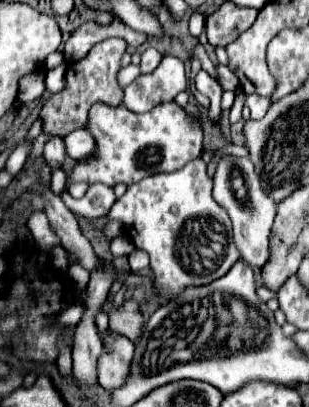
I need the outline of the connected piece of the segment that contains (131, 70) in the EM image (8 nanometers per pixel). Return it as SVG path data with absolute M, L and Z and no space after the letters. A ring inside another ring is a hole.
M127 65L127 67L123 67L123 69L119 71L119 85L127 87L127 85L133 83L139 75L141 75L141 71L139 71L137 65Z

